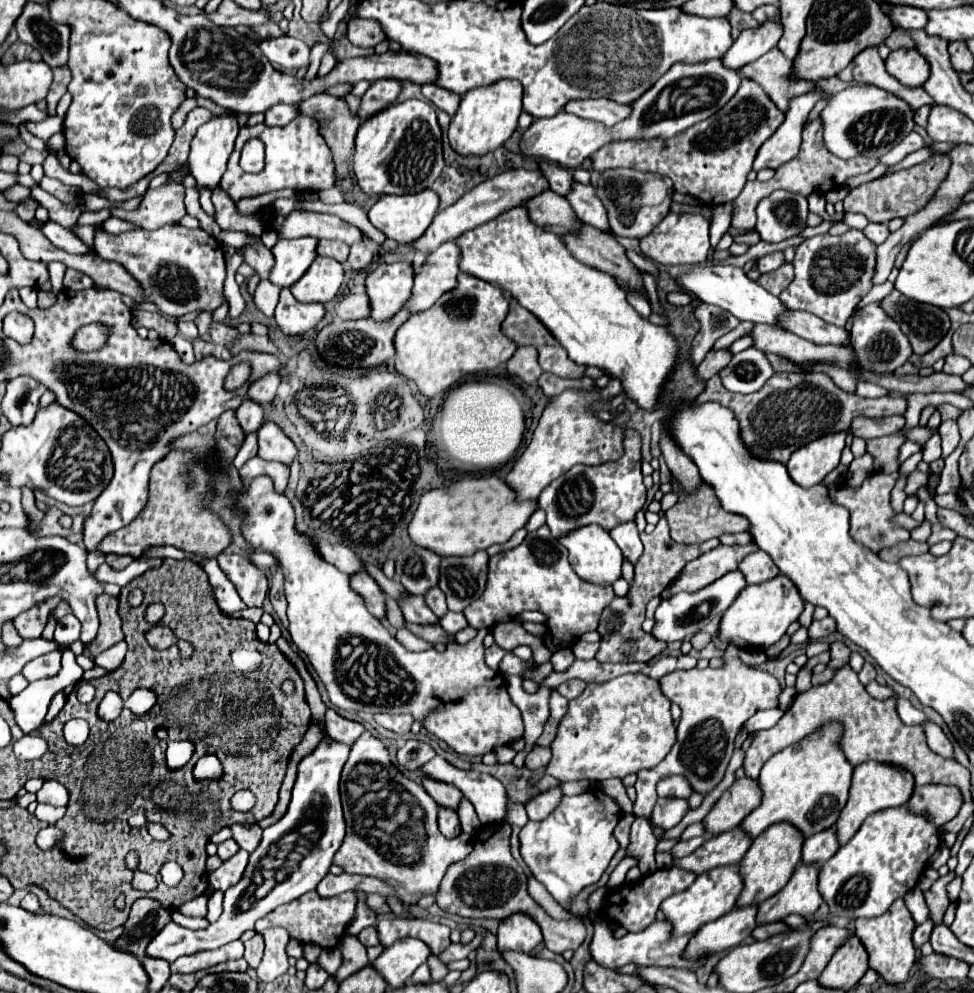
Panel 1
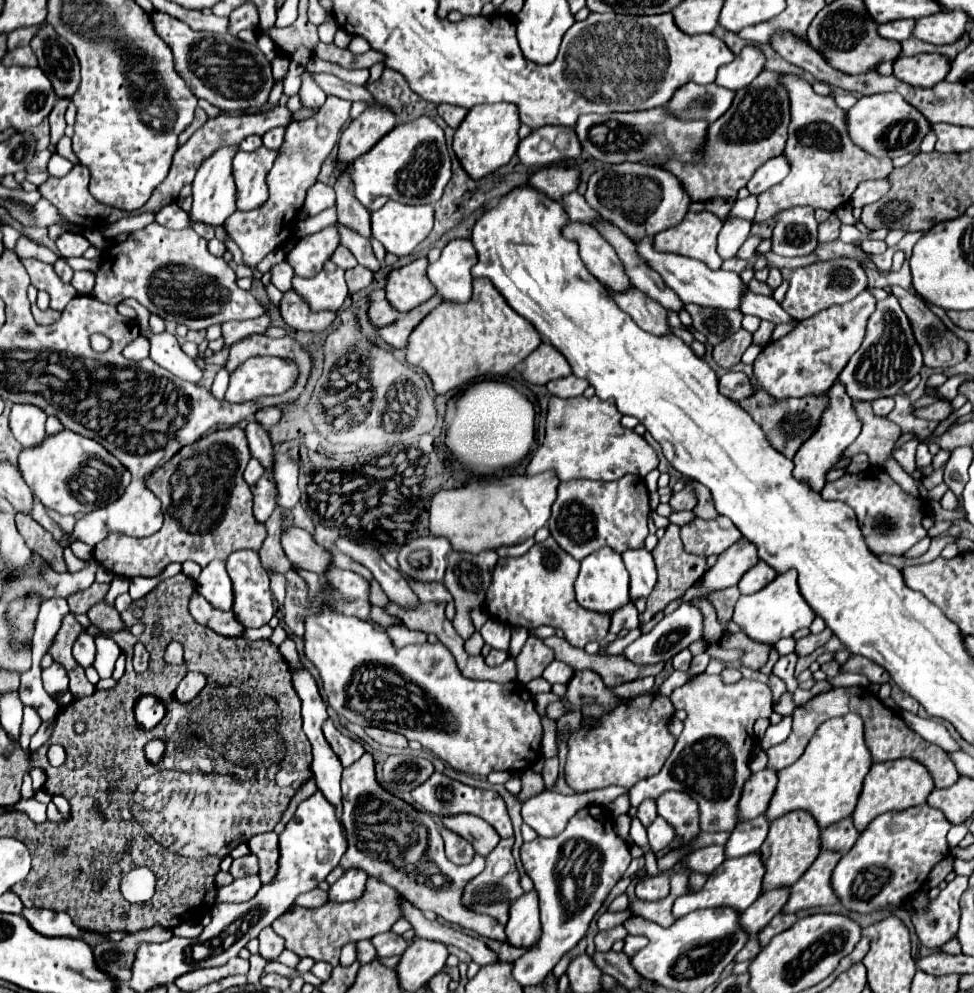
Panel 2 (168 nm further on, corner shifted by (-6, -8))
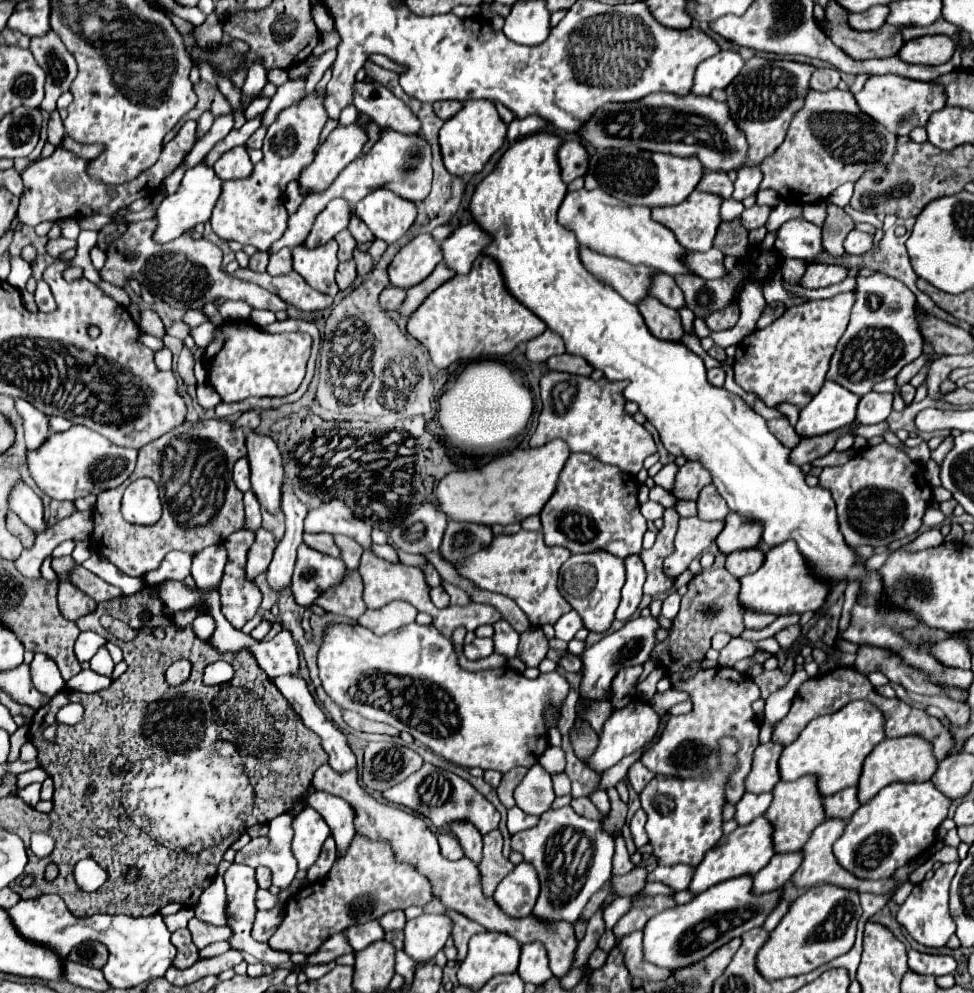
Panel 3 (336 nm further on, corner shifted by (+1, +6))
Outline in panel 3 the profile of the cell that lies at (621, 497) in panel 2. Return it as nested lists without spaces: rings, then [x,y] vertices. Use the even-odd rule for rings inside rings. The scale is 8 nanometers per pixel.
[[[570,454],[556,492],[540,512],[544,542],[548,546],[564,546],[572,554],[604,548],[614,556],[626,558],[642,550],[646,518],[640,514],[638,480],[612,464],[602,464],[590,454]]]

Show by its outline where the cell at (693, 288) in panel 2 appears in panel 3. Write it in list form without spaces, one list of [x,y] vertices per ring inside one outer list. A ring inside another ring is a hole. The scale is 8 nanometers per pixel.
[[[574,190],[568,192],[560,210],[558,210],[560,224],[568,226],[580,244],[608,254],[618,256],[630,264],[648,264],[648,268],[656,268],[658,272],[678,276],[678,274],[692,274],[686,266],[684,256],[686,250],[676,240],[676,236],[662,224],[650,218],[650,208],[628,206],[614,196],[608,196],[600,190]]]

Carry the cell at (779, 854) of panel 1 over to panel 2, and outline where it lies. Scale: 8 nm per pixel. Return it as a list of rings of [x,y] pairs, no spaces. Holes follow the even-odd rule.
[[[805,810],[783,814],[783,818],[771,822],[767,840],[761,846],[761,856],[767,868],[763,878],[765,890],[793,886],[803,876],[807,866],[811,866],[811,862],[819,856],[819,850],[821,850],[821,828],[815,822],[815,818],[811,818],[811,814],[807,814]]]

